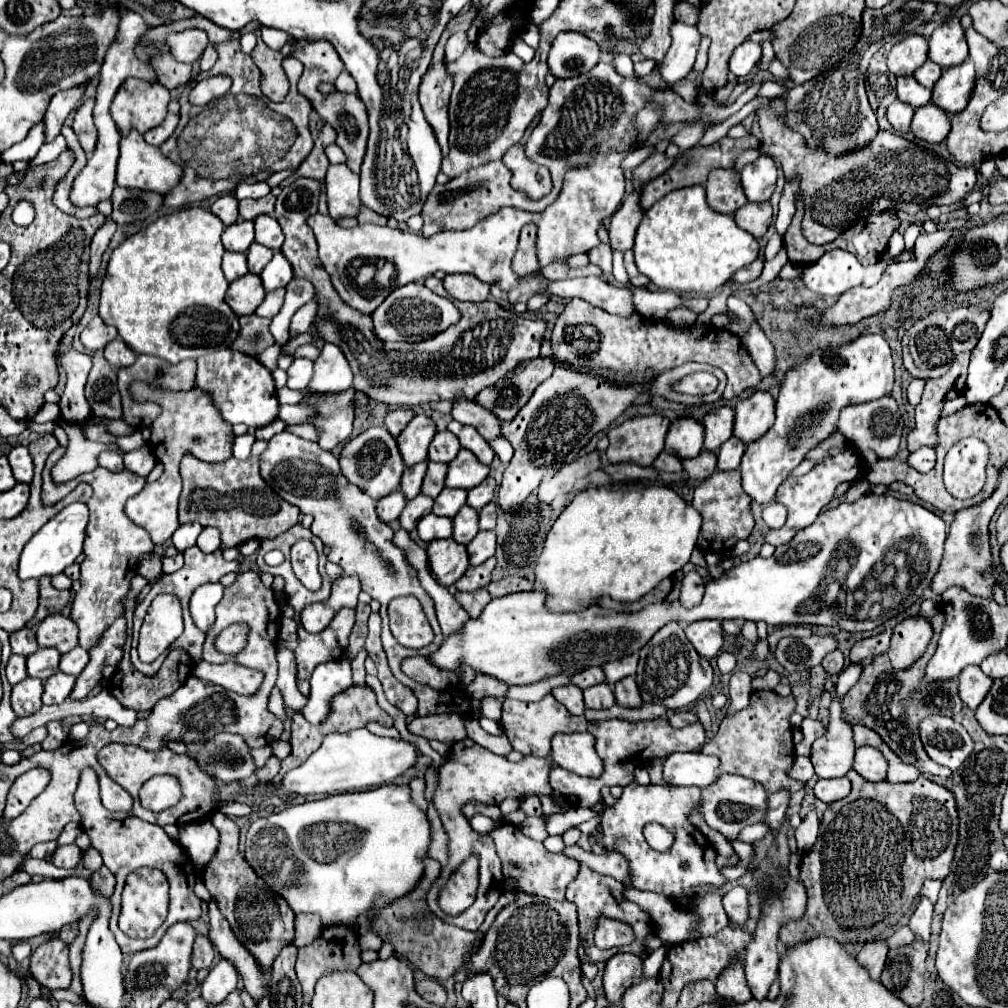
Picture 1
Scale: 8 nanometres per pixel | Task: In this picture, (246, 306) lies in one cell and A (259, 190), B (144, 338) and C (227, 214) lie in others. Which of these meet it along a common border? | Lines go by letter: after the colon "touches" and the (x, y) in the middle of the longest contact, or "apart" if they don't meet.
A: apart
B: touches (227, 303)
C: apart

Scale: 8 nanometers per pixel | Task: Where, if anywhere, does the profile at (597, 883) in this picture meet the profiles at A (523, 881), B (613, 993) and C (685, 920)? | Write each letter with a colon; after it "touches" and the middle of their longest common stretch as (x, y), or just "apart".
A: touches (570, 882)
B: touches (624, 951)
C: touches (641, 908)

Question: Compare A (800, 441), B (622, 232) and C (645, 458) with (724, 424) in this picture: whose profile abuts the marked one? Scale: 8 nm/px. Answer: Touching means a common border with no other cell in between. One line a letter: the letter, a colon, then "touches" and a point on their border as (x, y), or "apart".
A: apart
B: apart
C: apart

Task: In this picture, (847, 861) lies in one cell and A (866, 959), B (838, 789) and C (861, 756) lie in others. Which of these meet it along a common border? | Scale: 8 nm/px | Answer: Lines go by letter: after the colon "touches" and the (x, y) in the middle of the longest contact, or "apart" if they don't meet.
A: touches (873, 939)
B: touches (848, 792)
C: touches (867, 779)

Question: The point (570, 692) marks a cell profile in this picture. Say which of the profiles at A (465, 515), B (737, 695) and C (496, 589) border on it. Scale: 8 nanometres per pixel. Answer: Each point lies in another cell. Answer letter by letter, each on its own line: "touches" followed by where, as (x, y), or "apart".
A: apart
B: apart
C: apart

